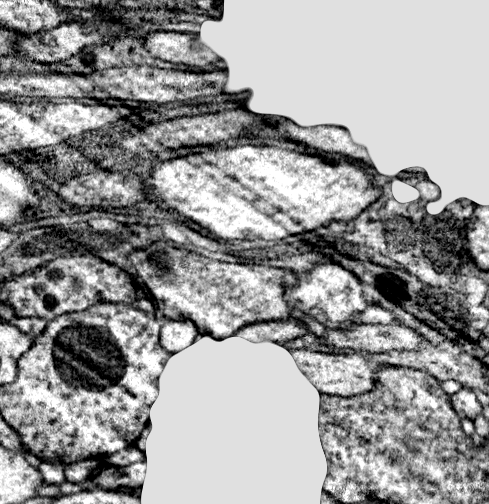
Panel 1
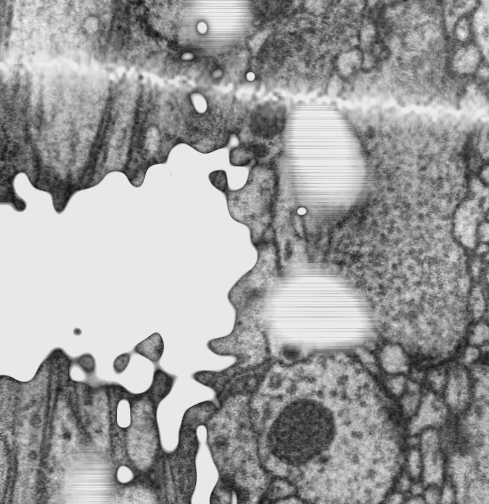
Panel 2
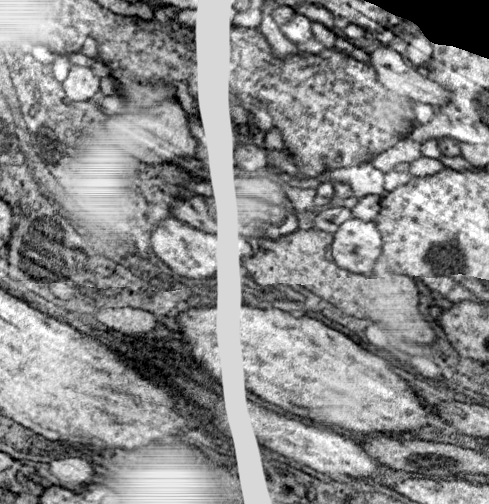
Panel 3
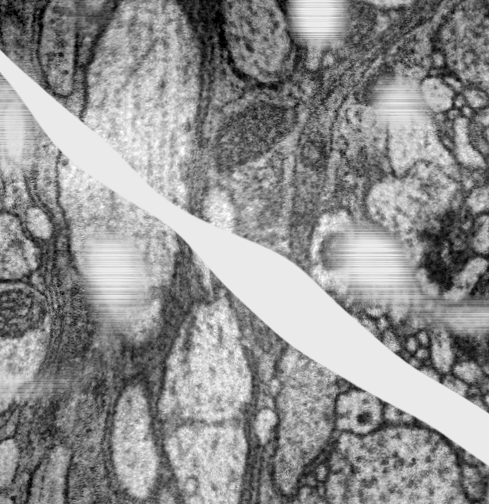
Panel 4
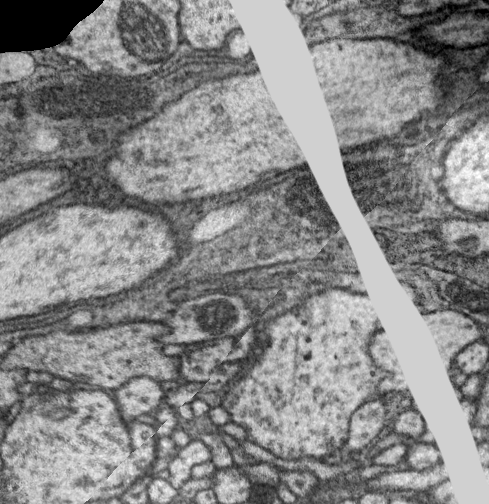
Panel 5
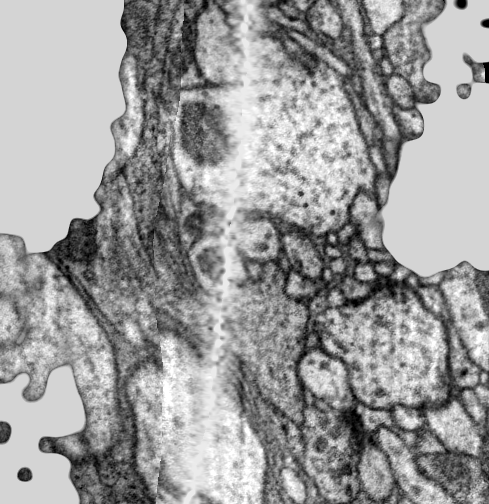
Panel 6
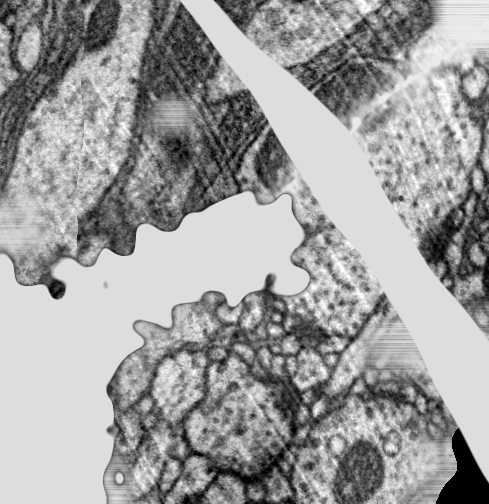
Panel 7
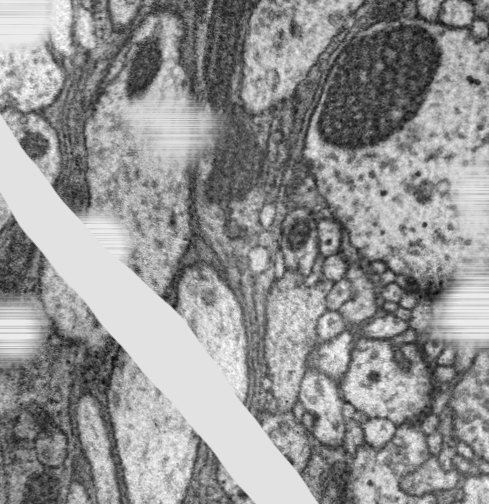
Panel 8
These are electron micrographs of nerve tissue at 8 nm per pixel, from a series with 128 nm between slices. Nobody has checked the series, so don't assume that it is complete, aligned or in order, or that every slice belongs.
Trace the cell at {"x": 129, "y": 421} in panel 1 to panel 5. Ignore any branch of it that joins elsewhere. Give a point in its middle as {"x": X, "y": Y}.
{"x": 64, "y": 460}

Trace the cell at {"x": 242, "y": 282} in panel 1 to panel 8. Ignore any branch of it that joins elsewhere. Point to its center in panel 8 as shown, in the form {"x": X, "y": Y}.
{"x": 291, "y": 311}

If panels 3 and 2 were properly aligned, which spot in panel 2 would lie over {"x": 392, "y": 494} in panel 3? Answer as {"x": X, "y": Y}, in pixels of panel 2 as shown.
{"x": 50, "y": 405}

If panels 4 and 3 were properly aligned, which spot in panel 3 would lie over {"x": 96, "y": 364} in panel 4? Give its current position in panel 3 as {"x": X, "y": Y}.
{"x": 228, "y": 472}

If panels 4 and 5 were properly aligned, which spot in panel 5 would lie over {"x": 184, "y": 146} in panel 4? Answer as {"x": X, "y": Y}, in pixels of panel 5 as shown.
{"x": 346, "y": 143}

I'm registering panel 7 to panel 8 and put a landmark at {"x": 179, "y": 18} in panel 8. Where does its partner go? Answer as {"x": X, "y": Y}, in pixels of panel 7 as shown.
{"x": 138, "y": 14}

